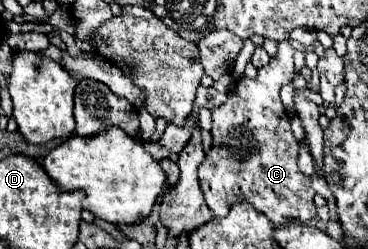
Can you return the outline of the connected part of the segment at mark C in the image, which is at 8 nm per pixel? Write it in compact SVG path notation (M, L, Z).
M283 41L277 45L277 55L271 57L267 65L259 67L255 79L241 77L229 99L211 109L213 145L199 165L199 185L215 217L225 217L231 205L243 201L267 215L275 227L287 219L305 223L317 217L317 207L313 203L315 191L311 179L297 167L299 143L291 133L289 115L279 97L283 83L291 83L293 77L293 47L289 41Z

